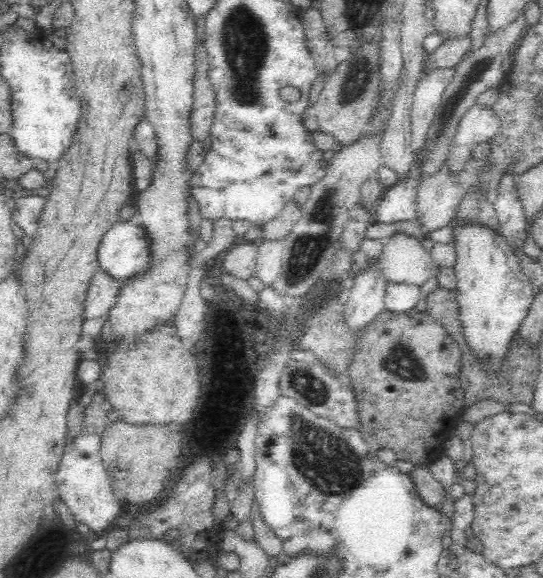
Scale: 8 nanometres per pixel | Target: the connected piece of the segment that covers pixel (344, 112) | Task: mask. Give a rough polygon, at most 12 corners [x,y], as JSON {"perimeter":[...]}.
{"perimeter":[[379,37],[351,46],[311,107],[319,131],[358,142],[376,105]]}

